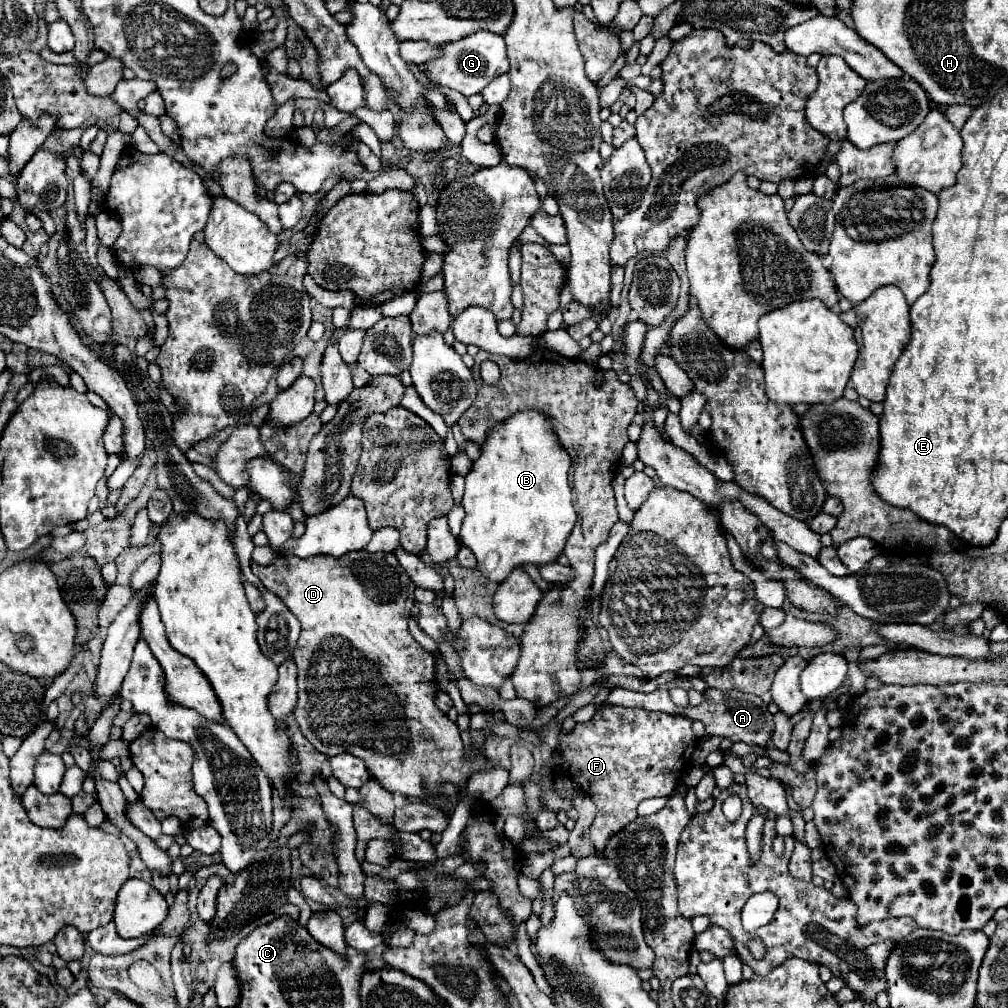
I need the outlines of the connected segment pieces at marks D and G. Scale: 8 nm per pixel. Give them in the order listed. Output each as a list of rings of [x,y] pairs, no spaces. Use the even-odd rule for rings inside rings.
[[[351,551],[343,557],[313,555],[307,559],[279,553],[271,565],[251,563],[263,587],[277,593],[301,621],[301,637],[293,651],[299,669],[299,699],[293,711],[301,733],[311,745],[327,757],[351,753],[365,761],[373,779],[387,791],[405,797],[439,795],[439,783],[455,783],[465,793],[467,779],[487,767],[487,759],[477,751],[469,755],[469,765],[463,765],[465,753],[459,729],[445,713],[435,707],[435,657],[421,649],[407,629],[411,605],[415,601],[415,583],[401,569],[393,553]]]
[[[475,31],[475,35],[467,35],[467,39],[459,39],[457,43],[441,45],[439,49],[443,55],[437,59],[431,59],[425,65],[427,77],[439,85],[461,91],[467,97],[481,93],[497,75],[509,71],[505,39],[503,35],[495,35],[491,31]]]

